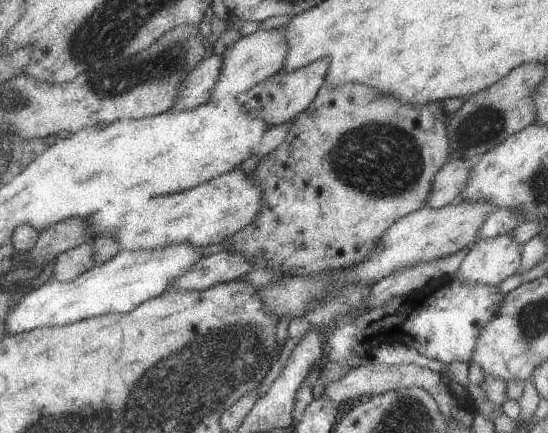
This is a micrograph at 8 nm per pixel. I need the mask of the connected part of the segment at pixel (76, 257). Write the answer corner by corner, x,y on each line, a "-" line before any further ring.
91,240
61,252
56,256
50,280
58,282
74,280
79,274
86,272
95,265
94,255

